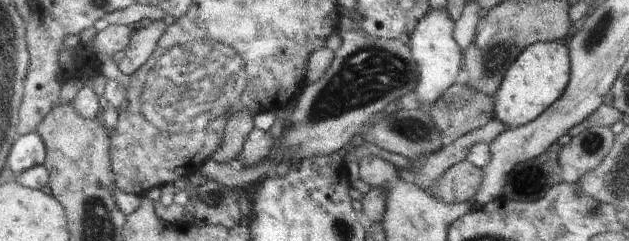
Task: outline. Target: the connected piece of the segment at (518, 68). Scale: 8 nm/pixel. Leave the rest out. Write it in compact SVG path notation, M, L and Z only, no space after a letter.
M544 41L527 46L510 65L494 94L495 118L507 125L507 128L529 123L563 95L570 73L569 48L564 44Z

